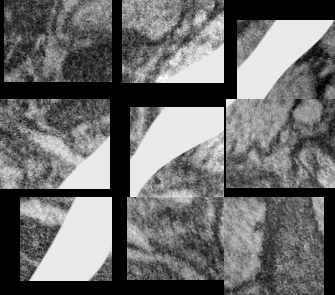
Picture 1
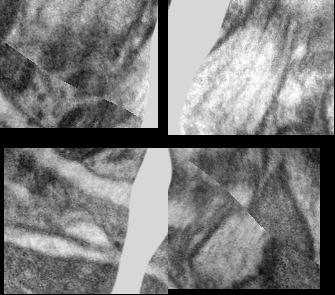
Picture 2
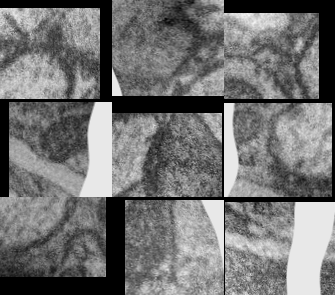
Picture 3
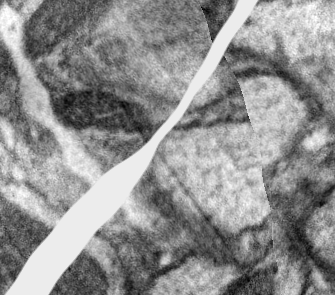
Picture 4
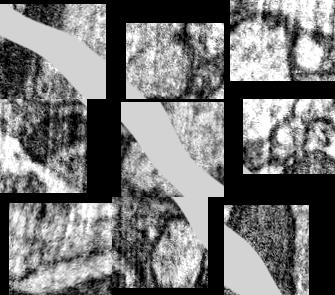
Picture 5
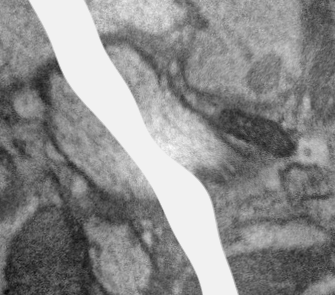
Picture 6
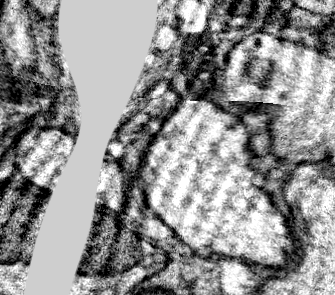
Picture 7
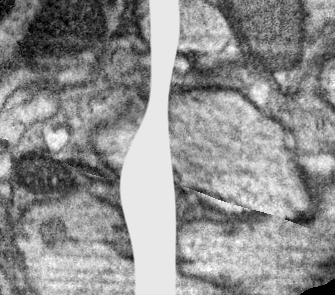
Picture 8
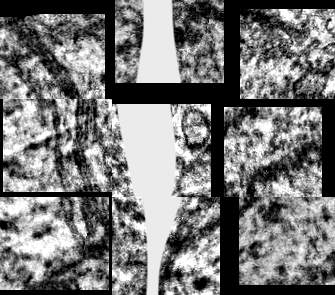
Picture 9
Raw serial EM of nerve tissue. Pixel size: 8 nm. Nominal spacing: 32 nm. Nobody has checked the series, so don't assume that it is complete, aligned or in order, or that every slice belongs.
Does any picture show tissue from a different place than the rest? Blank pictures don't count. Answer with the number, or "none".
9

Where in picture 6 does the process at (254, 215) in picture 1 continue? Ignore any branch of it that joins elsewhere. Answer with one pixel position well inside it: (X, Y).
(125, 271)

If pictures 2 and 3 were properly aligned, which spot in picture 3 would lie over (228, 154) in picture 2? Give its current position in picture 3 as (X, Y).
(26, 243)

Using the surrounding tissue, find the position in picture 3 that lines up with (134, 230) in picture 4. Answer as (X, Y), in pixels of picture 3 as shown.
(262, 34)

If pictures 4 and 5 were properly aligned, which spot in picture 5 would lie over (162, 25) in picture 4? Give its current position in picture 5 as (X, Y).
(138, 30)

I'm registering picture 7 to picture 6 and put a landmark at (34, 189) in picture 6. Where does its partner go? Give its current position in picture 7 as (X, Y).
(157, 274)

